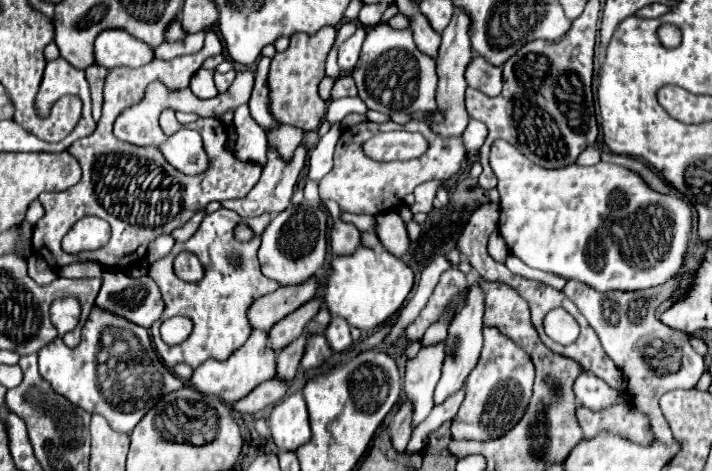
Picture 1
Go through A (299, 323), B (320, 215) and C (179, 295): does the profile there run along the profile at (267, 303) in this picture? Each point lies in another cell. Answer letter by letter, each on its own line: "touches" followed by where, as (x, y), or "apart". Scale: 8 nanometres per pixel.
A: touches (291, 312)
B: touches (299, 283)
C: touches (253, 302)

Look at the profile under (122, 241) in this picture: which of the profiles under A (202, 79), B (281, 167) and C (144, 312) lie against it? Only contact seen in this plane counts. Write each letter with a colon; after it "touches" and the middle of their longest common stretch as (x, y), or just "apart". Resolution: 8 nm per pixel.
A: touches (192, 76)
B: touches (249, 191)
C: touches (114, 267)

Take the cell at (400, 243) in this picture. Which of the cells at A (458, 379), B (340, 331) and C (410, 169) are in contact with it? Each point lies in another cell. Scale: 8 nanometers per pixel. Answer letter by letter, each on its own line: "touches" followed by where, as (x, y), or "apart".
A: apart
B: apart
C: touches (387, 211)

